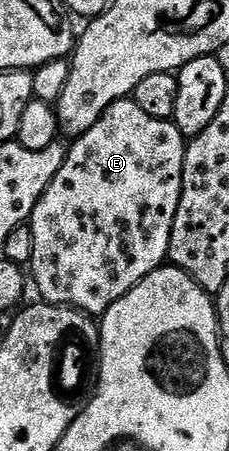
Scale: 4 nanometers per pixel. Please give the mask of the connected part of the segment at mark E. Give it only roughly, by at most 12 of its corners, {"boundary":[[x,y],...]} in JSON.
{"boundary":[[117,100],[27,223],[47,304],[166,263],[187,139]]}

